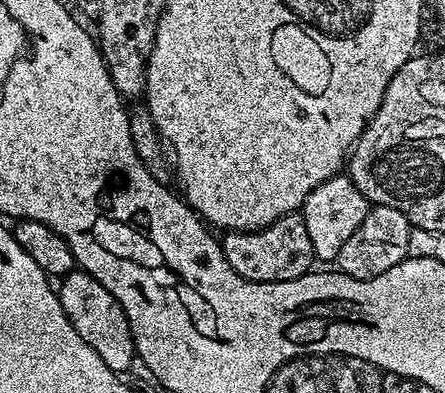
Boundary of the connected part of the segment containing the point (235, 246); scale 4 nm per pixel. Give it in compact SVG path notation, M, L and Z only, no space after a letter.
M299 213L282 215L262 231L227 231L224 236L221 246L229 265L241 277L254 283L299 279L308 274L316 262L313 241L309 239L309 229L305 229L305 221Z

